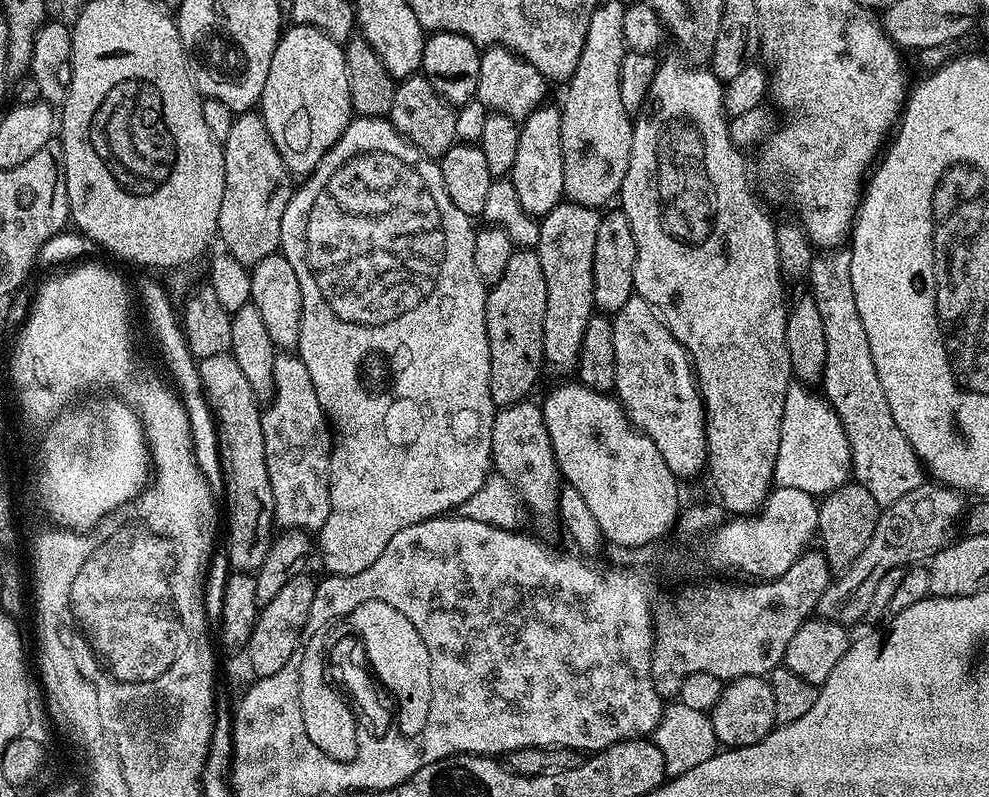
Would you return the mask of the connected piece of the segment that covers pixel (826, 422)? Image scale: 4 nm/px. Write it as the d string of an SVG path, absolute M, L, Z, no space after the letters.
M799 382L789 384L786 402L780 419L778 458L774 466L773 481L779 487L802 490L813 498L823 498L829 492L849 483L852 476L852 455L846 432L838 414L828 405L823 395L816 396L811 387Z

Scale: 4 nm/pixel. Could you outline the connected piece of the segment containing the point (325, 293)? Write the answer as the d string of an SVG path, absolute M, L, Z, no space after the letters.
M356 116L346 126L346 130L334 142L334 146L318 162L318 166L303 181L304 184L295 189L286 206L286 214L282 214L282 234L280 235L279 251L294 266L294 274L298 277L298 286L302 286L302 326L300 327L300 337L296 343L295 351L306 362L306 370L310 373L310 382L314 382L314 394L318 394L318 402L322 406L324 415L327 416L331 431L334 433L332 442L332 457L330 458L330 474L328 475L328 485L330 486L330 514L326 518L324 525L320 527L318 533L318 552L324 555L324 564L328 567L327 571L333 576L349 576L350 574L362 574L366 566L371 566L378 559L378 554L386 550L386 545L390 543L390 538L398 534L398 530L406 530L406 526L414 526L423 520L433 520L436 516L443 516L459 509L466 498L471 498L482 490L486 478L493 471L492 466L492 423L498 411L490 398L490 342L486 334L486 285L474 270L474 238L476 237L476 228L474 227L473 217L467 216L454 202L450 202L450 194L446 194L446 186L442 182L440 165L433 157L427 156L418 146L410 143L405 136L392 125L391 119L383 116Z

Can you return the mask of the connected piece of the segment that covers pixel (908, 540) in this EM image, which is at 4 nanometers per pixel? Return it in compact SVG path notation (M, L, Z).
M925 482L910 490L892 504L881 509L875 522L870 542L860 552L854 563L843 569L838 579L831 579L826 590L819 596L815 613L826 620L833 620L845 626L865 619L872 605L878 582L889 570L920 564L931 559L955 537L956 520L966 508L965 497L959 489L950 488L939 482Z

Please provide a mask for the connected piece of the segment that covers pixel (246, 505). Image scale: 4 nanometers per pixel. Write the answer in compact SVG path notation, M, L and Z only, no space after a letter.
M227 352L202 358L200 365L200 385L204 388L204 398L212 410L216 425L215 435L220 445L220 468L224 471L224 488L228 492L228 560L238 572L255 573L262 566L266 554L272 548L274 539L274 494L270 490L270 476L266 474L266 446L262 442L262 408L256 399L250 382L246 382L238 362Z

